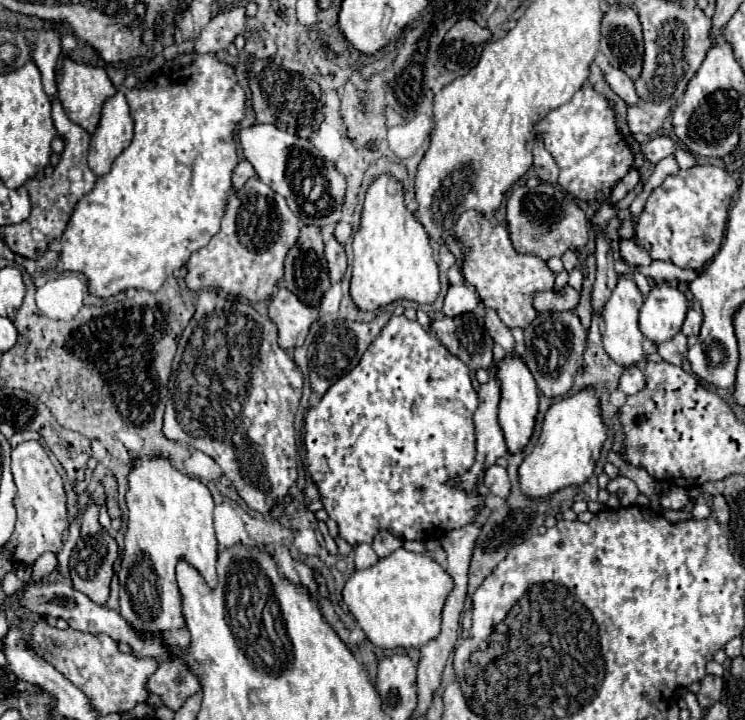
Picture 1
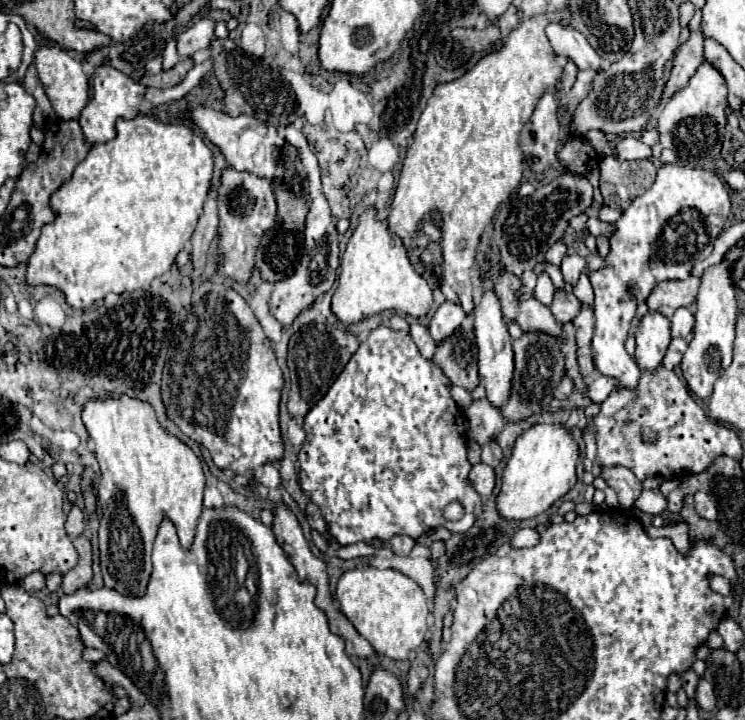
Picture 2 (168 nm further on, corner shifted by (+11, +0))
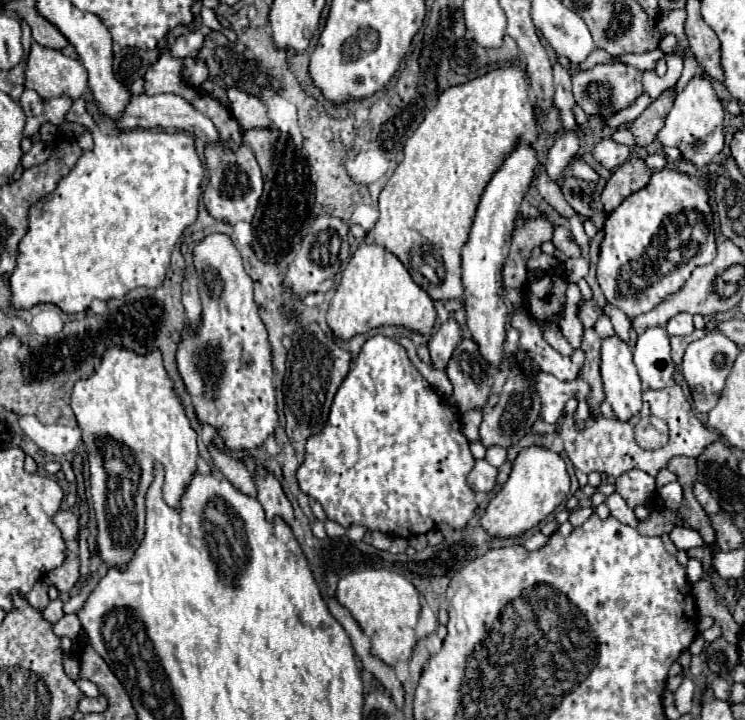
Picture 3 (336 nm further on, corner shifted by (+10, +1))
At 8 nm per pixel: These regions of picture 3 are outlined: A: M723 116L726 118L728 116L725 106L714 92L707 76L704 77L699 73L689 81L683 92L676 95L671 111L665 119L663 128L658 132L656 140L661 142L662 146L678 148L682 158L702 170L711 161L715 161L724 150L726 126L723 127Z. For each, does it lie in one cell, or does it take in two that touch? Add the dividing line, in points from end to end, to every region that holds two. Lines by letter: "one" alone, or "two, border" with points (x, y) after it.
A: one

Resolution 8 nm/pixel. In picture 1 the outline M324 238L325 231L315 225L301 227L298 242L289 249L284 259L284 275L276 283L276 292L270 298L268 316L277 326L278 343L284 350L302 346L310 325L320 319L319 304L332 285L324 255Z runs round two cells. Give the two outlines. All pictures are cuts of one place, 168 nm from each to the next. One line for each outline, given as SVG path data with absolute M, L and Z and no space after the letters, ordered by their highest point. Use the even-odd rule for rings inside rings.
M305 225L301 227L298 242L291 247L284 259L284 275L277 286L286 287L288 291L295 293L304 303L311 306L318 306L323 296L331 288L329 280L328 263L324 255L325 231L315 225Z
M277 286L270 300L268 316L277 326L279 346L284 350L302 346L310 325L320 319L319 307L304 303L282 286Z

